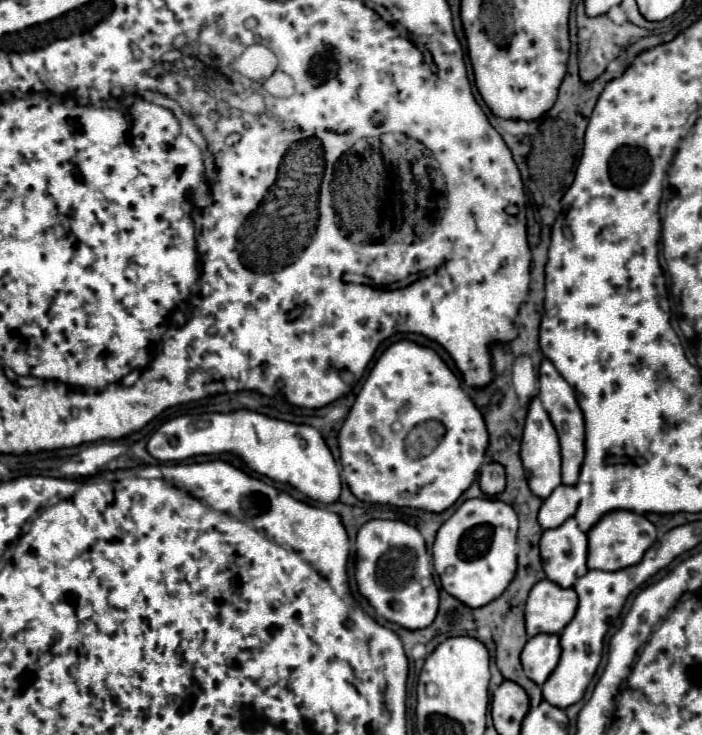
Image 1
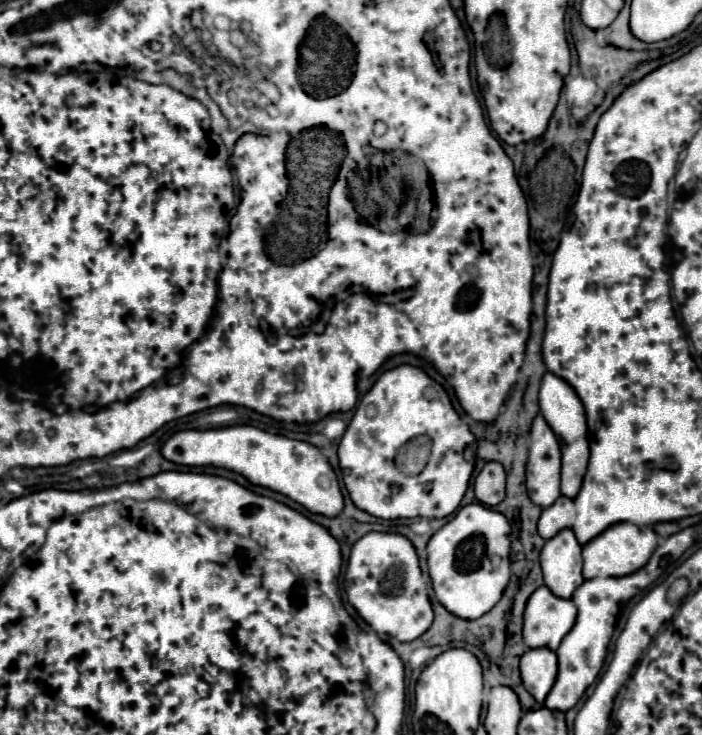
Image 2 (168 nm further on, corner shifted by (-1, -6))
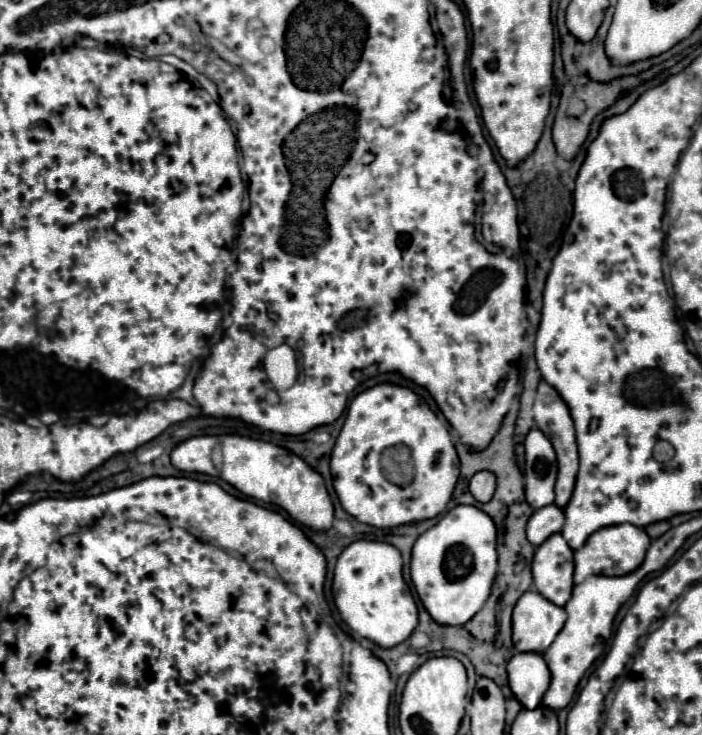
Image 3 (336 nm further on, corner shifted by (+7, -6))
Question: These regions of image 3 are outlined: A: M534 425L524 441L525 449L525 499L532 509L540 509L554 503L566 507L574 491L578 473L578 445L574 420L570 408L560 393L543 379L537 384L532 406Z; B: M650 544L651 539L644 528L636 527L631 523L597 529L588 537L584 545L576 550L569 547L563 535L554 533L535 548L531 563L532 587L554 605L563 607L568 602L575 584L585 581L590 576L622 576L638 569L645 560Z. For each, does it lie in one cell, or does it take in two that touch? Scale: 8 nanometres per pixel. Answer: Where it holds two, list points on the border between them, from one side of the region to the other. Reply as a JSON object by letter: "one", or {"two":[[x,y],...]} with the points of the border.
{"A":{"two":[[534,424],[549,440],[556,456],[557,471],[554,482],[554,502]]},"B":{"two":[[573,550],[572,559],[574,566],[572,580],[575,583]]}}

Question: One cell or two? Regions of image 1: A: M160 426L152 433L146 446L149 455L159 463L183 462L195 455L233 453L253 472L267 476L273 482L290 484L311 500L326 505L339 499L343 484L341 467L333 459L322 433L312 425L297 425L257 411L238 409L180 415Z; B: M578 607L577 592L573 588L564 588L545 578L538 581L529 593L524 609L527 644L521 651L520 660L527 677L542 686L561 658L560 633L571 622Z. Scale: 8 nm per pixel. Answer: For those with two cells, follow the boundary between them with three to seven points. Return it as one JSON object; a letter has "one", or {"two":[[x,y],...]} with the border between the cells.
{"A":"one","B":{"two":[[559,634],[539,633],[528,638]]}}

